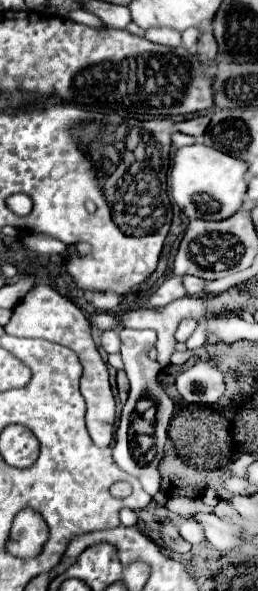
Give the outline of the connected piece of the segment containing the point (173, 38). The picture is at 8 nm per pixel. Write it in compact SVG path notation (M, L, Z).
M149 29L145 39L149 39L151 43L167 45L167 47L179 47L181 45L181 33L175 29Z

